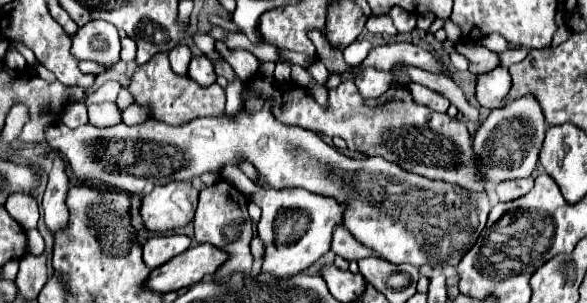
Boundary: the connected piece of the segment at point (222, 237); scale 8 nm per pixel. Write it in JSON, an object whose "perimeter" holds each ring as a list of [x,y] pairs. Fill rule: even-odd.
{"perimeter":[[[217,181],[213,187],[207,187],[199,193],[199,205],[193,219],[193,225],[195,225],[193,245],[209,243],[229,253],[229,259],[213,275],[215,283],[227,283],[233,273],[247,273],[251,269],[253,257],[249,251],[249,243],[253,233],[251,233],[251,219],[247,215],[247,203],[249,203],[247,197],[243,197],[243,193],[239,193],[227,181]]]}

